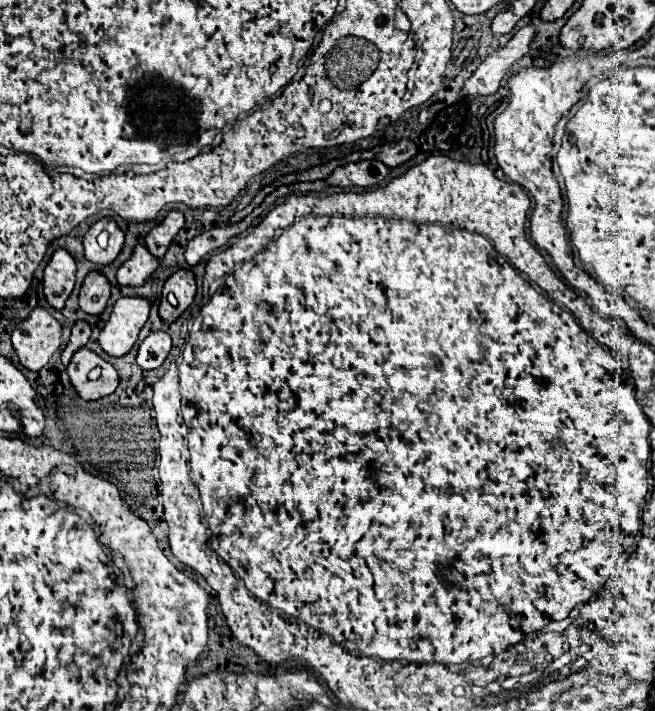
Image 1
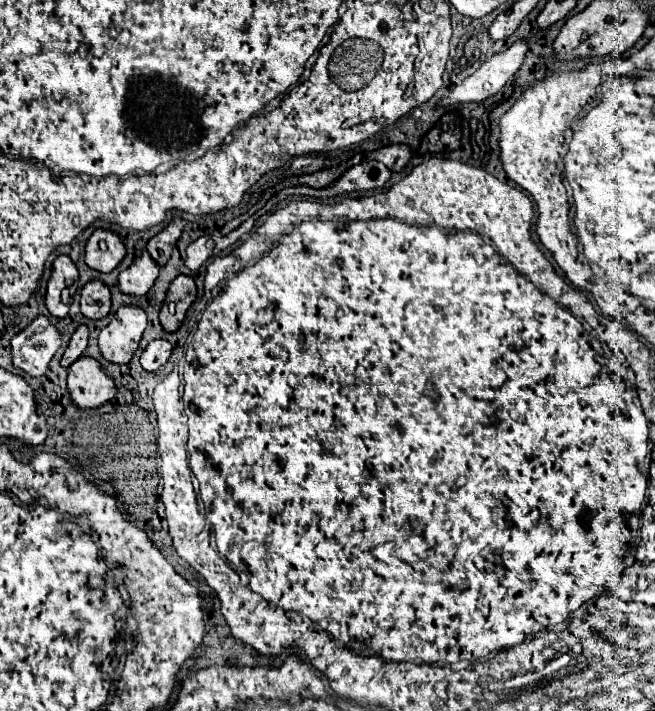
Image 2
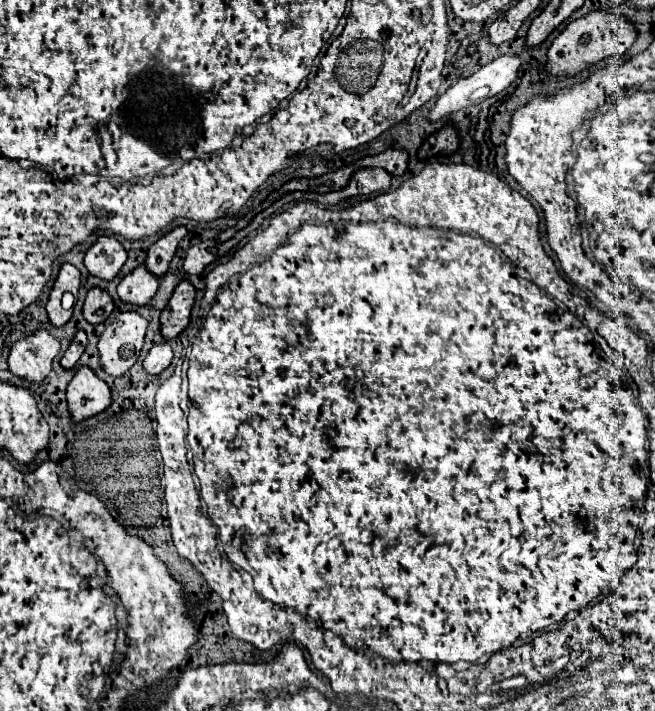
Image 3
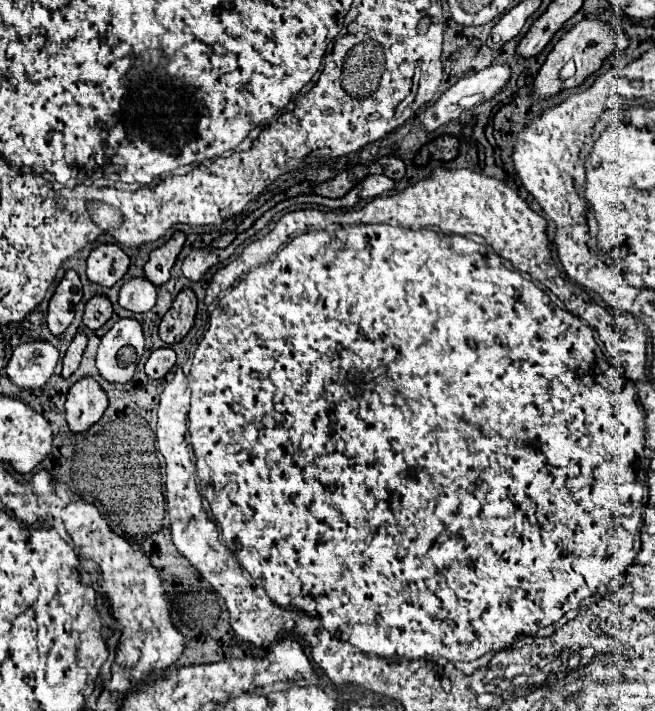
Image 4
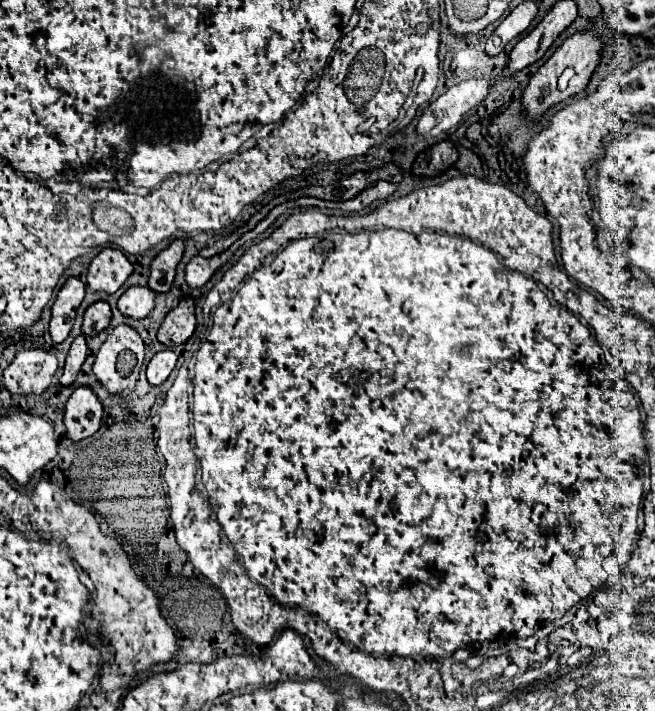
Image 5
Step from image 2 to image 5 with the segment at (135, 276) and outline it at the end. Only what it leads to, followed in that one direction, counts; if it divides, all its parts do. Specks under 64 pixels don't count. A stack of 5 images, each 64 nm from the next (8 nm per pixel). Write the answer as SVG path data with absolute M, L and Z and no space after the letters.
M132 286L118 300L118 310L128 318L142 320L154 310L154 296L156 294L150 288Z

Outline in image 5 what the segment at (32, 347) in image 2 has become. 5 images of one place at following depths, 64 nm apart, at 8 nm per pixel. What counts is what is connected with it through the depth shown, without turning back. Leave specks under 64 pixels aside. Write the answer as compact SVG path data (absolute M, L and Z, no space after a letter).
M38 348L22 350L4 370L2 384L10 394L42 394L50 386L56 368L58 360L54 352L44 352Z

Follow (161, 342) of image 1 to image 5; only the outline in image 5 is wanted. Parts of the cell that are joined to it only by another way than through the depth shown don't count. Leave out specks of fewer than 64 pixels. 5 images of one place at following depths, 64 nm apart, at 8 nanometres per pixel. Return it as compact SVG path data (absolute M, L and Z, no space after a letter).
M164 350L164 352L158 352L148 368L146 368L146 376L148 376L148 382L152 386L160 386L172 372L172 368L176 366L176 354L172 350Z

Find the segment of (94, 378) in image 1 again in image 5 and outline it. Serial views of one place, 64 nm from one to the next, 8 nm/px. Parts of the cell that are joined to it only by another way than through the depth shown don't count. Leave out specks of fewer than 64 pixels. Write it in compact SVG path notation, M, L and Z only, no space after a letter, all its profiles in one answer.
M88 386L76 388L70 400L66 402L66 412L64 412L66 436L78 442L96 434L102 422L102 412L104 412L102 404Z

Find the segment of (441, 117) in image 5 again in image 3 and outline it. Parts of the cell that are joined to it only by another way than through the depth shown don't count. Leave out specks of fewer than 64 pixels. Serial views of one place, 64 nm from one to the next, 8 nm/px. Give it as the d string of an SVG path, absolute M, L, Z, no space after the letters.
M500 56L492 60L490 64L482 66L476 74L462 78L452 88L448 88L428 112L428 120L438 122L446 114L458 112L470 104L480 104L482 100L500 94L514 82L518 68L518 56Z

